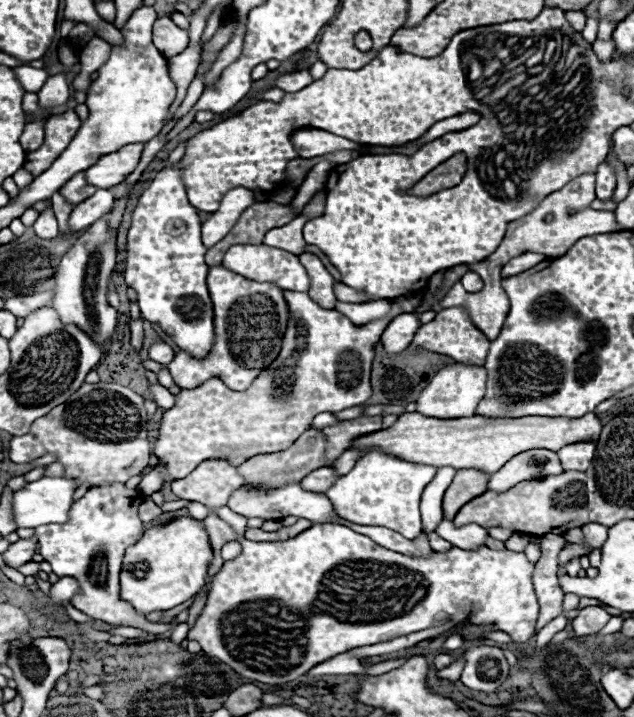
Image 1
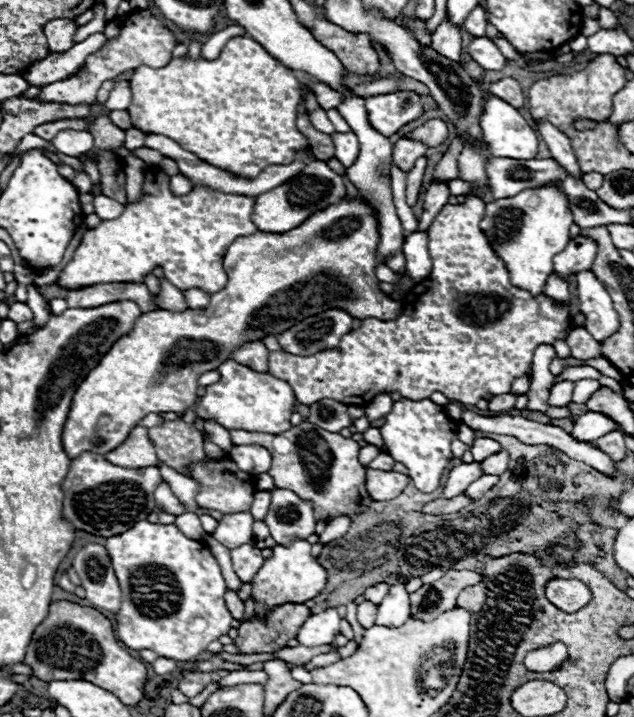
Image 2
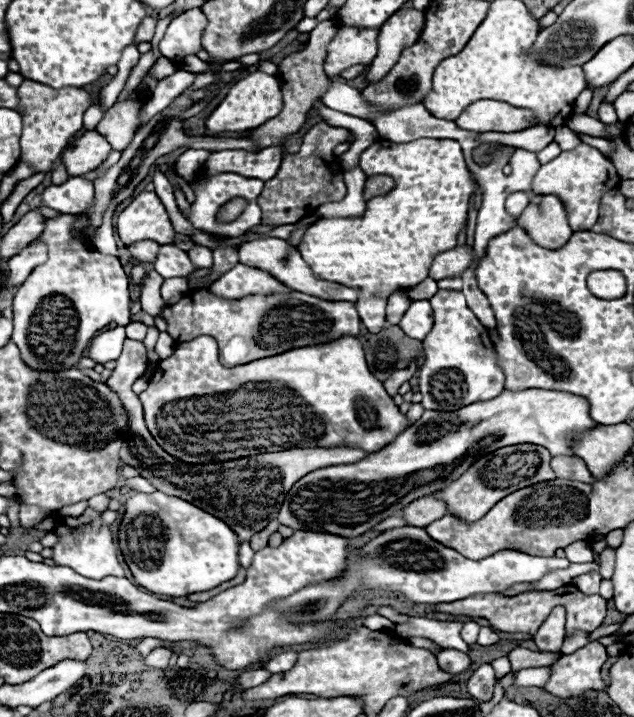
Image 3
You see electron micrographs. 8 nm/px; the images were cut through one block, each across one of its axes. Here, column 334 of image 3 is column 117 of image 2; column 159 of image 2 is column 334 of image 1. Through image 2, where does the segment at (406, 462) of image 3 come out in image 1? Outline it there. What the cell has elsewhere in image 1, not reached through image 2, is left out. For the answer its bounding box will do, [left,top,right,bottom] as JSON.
[300,466,340,494]

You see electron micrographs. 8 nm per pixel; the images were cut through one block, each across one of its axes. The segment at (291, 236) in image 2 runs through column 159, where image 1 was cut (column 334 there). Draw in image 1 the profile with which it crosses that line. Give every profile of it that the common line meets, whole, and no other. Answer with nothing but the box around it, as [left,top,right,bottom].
[154,290,422,480]

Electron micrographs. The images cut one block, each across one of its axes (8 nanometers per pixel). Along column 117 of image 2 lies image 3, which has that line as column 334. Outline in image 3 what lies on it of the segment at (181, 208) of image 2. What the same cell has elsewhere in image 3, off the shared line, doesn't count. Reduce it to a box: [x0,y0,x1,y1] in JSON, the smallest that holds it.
[298,138,474,332]

